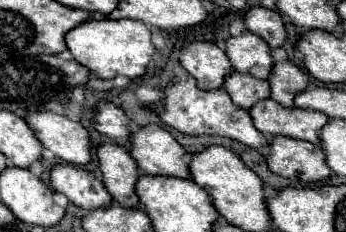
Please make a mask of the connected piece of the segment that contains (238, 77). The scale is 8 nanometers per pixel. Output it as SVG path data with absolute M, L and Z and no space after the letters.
M230 74L224 82L224 88L234 104L242 110L250 110L250 106L254 106L256 102L270 98L270 84L248 74Z

